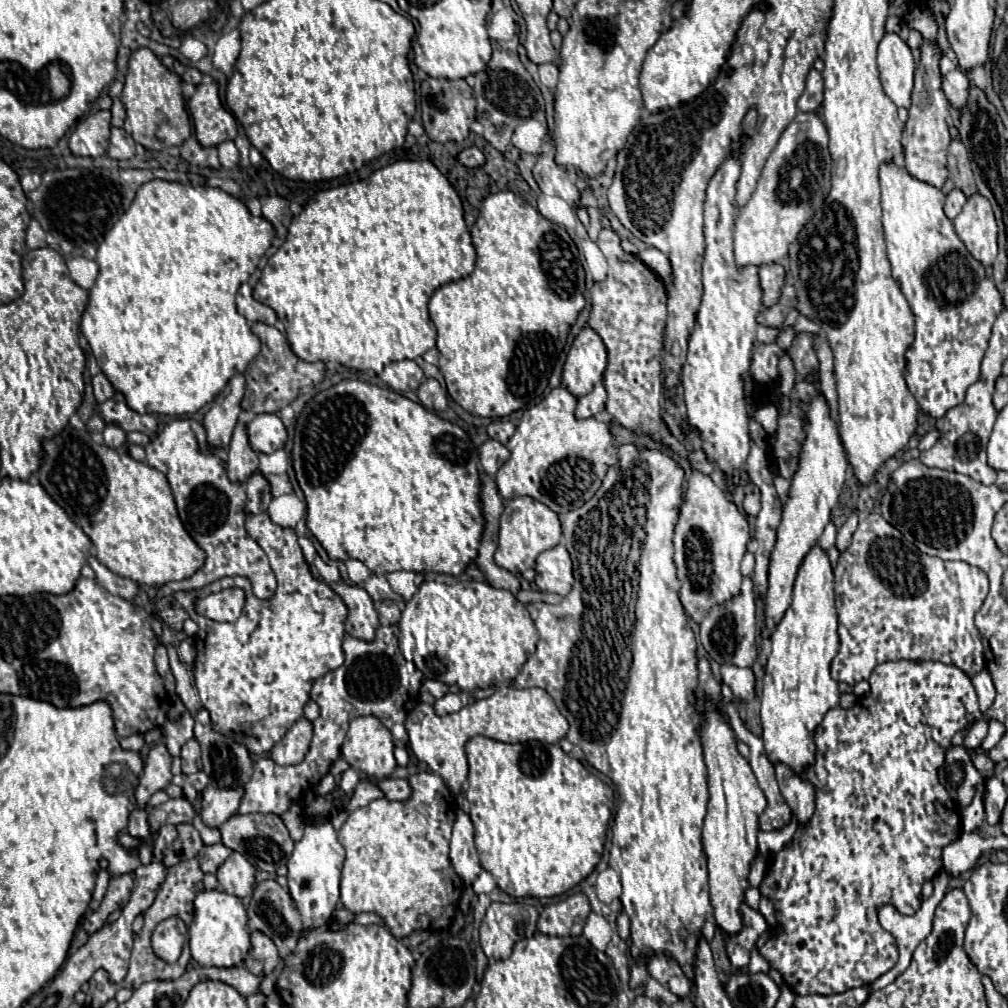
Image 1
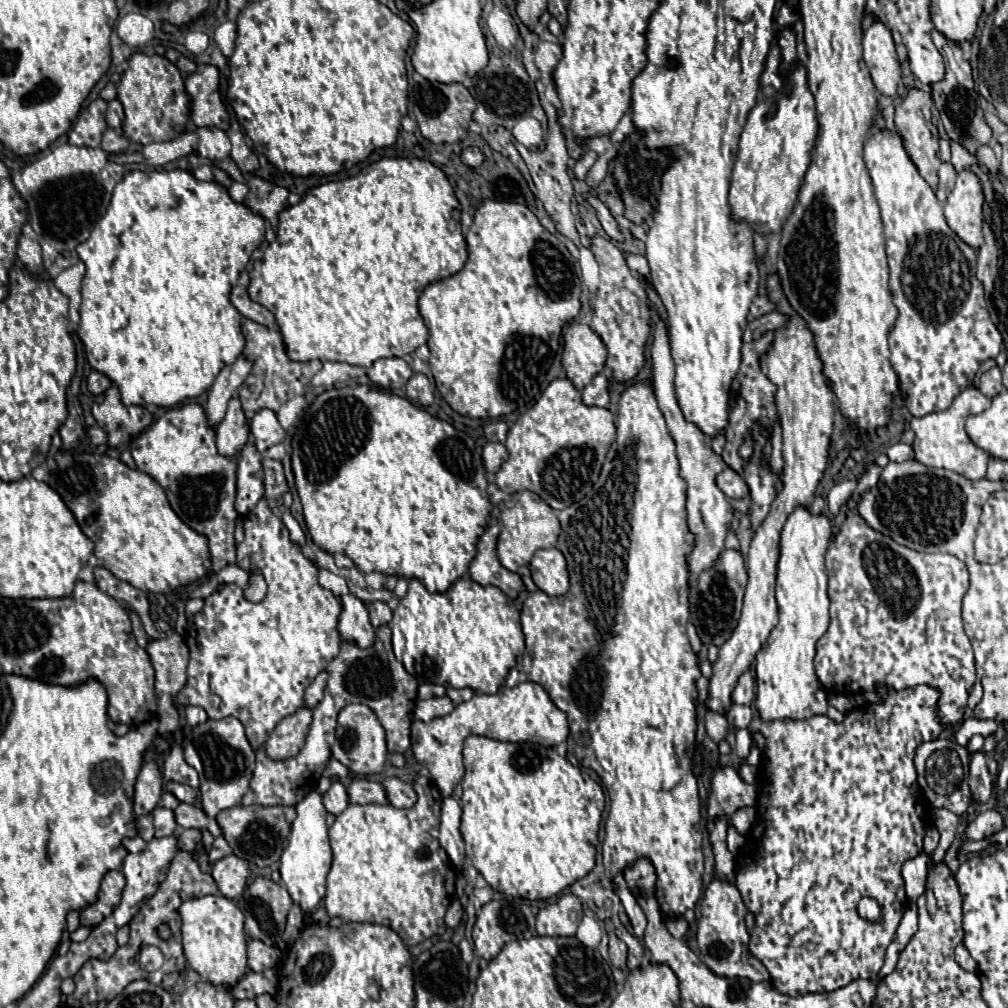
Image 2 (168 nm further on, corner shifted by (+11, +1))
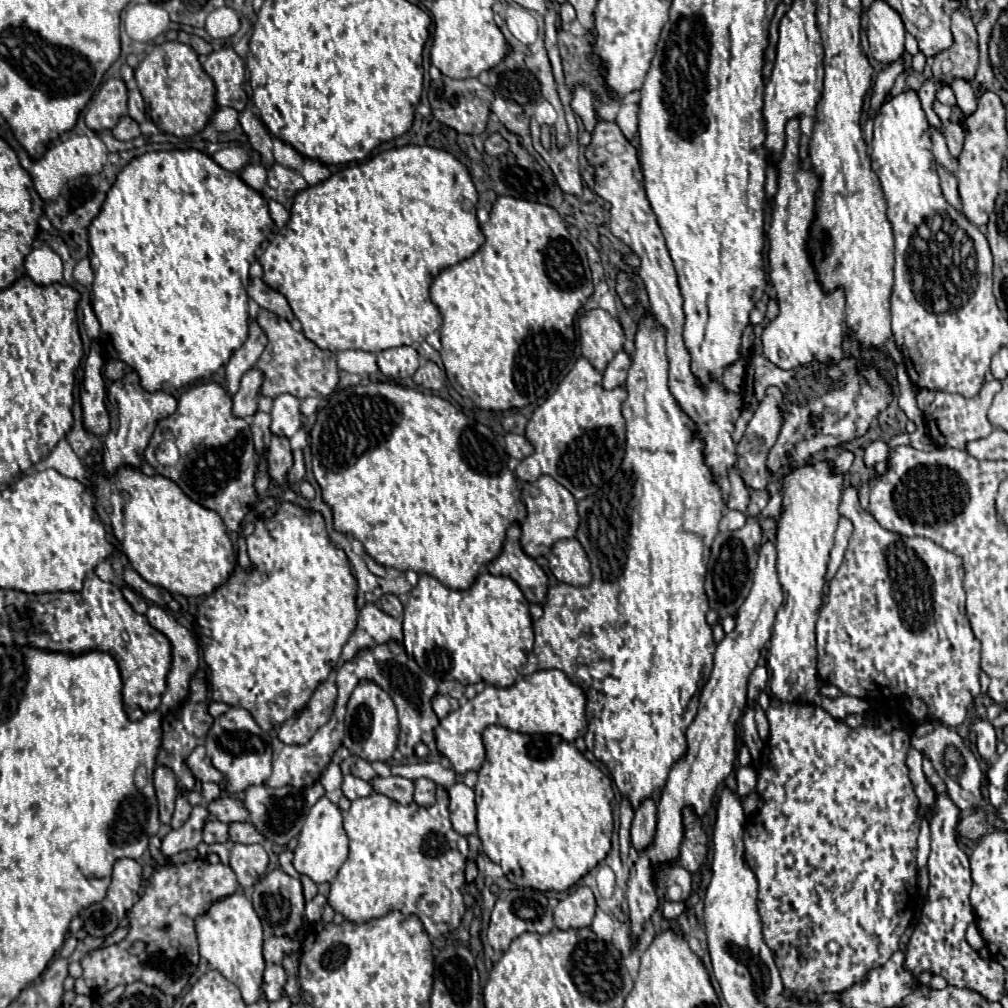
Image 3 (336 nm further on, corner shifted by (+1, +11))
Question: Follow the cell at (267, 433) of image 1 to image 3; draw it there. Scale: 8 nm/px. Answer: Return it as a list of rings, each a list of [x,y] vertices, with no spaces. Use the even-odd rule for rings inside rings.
[[[284,393],[274,399],[274,407],[270,411],[272,415],[272,433],[282,437],[292,437],[302,427],[302,411],[300,411],[300,399]]]

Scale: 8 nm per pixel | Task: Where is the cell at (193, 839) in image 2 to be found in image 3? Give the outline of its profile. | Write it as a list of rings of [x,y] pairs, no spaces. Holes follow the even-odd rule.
[[[210,819],[204,827],[204,843],[226,843],[228,841],[228,825],[222,821]]]

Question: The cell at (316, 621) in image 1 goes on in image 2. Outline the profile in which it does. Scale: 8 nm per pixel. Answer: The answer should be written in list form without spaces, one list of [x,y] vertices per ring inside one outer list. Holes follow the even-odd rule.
[[[260,501],[256,509],[244,517],[244,535],[246,539],[236,547],[236,561],[242,569],[260,569],[264,573],[268,595],[262,603],[250,603],[244,599],[238,585],[224,585],[220,591],[214,591],[204,599],[204,607],[192,617],[192,625],[186,637],[190,649],[188,681],[174,698],[174,705],[198,705],[206,709],[210,719],[240,719],[246,729],[248,743],[254,749],[260,749],[268,741],[278,721],[296,713],[304,705],[304,689],[320,671],[326,669],[326,663],[338,655],[340,635],[336,631],[336,621],[342,607],[338,597],[318,585],[316,567],[302,555],[300,547],[290,541],[286,525],[276,515],[272,515],[266,501]]]

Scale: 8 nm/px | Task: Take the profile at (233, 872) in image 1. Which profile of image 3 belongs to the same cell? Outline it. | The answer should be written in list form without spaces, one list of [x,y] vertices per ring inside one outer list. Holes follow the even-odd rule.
[[[234,843],[230,851],[230,867],[234,869],[242,887],[254,885],[268,867],[268,853],[262,845]]]

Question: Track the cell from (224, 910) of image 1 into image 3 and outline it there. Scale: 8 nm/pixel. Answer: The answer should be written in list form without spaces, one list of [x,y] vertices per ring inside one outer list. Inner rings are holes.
[[[234,893],[222,901],[216,901],[208,913],[196,919],[200,955],[210,963],[212,969],[220,971],[228,981],[236,983],[242,991],[244,1001],[250,1005],[262,999],[262,923],[250,905],[250,899],[242,893]]]

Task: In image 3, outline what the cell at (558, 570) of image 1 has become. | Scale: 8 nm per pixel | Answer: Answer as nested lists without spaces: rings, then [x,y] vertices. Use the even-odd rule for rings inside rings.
[[[564,539],[552,547],[550,553],[550,571],[552,575],[568,585],[588,585],[590,577],[590,561],[578,543],[578,539]]]

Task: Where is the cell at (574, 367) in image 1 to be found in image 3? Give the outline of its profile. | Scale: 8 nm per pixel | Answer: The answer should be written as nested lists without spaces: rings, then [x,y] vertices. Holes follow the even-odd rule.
[[[592,309],[580,317],[580,345],[584,357],[602,373],[626,341],[624,329],[608,311]]]

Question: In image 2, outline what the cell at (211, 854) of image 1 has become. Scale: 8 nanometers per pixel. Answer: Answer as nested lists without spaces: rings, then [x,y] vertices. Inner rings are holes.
[[[216,837],[214,843],[212,843],[212,849],[208,851],[208,861],[210,861],[210,865],[214,865],[218,859],[222,859],[222,857],[226,857],[230,853],[232,853],[232,849],[228,847],[226,839],[224,837]]]

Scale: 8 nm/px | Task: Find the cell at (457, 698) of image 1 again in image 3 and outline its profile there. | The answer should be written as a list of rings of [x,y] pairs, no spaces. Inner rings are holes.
[[[436,695],[434,701],[432,701],[432,707],[434,707],[436,715],[442,719],[442,717],[446,717],[448,713],[452,713],[458,707],[458,701],[448,697],[448,695]]]

